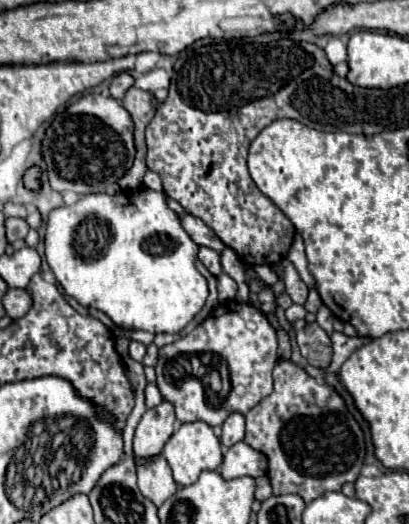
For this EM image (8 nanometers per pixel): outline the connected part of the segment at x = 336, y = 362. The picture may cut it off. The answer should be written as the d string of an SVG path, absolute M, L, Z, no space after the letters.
M333 333L331 335L331 341L333 341L333 359L331 359L331 365L327 369L323 369L323 373L335 373L339 371L339 367L343 365L343 361L357 349L361 347L363 343L367 343L369 339L359 339L359 337L347 337L343 333Z

